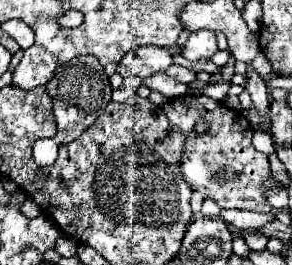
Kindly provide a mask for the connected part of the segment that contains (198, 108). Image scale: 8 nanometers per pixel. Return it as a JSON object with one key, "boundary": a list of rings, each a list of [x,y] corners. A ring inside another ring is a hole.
{"boundary":[[[203,95],[177,97],[161,105],[161,109],[177,129],[187,133],[185,153],[181,157],[181,173],[195,191],[213,199],[221,209],[245,209],[255,213],[271,211],[263,183],[267,179],[275,179],[275,175],[271,171],[267,155],[259,153],[251,145],[253,129],[243,113]],[[197,119],[207,119],[211,123],[211,129],[203,135],[195,135],[193,127]]]}

